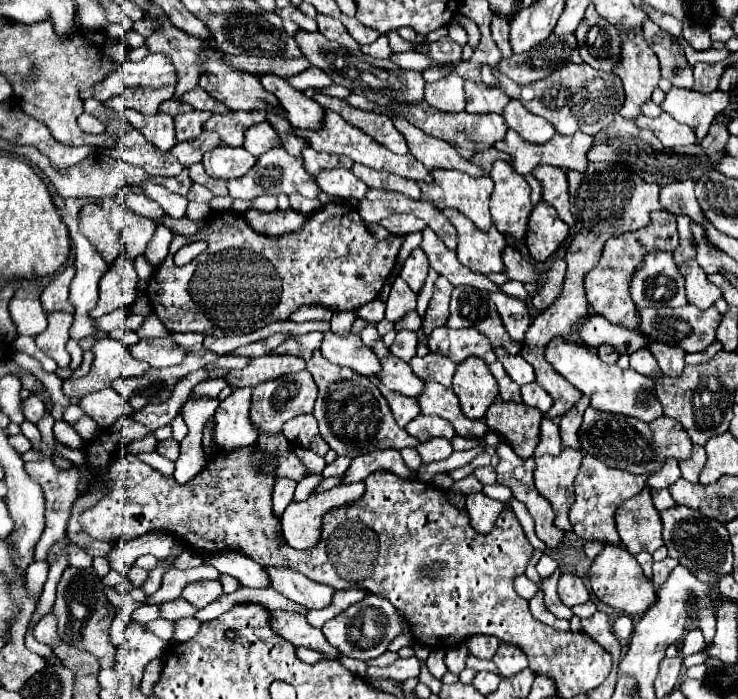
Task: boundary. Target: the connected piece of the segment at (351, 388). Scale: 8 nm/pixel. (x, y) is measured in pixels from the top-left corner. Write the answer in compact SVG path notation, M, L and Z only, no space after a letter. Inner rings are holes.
M314 350L314 356L306 362L306 370L314 376L314 382L318 386L314 418L318 420L320 436L338 456L356 458L374 450L402 450L408 446L418 446L418 440L396 424L384 396L370 382L370 378L356 374L354 370L330 364L320 350Z

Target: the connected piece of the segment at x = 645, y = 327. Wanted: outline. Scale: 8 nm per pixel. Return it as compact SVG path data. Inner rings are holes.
M688 304L684 308L638 308L640 314L640 330L654 338L656 342L672 344L672 346L682 346L686 352L700 352L706 346L710 346L716 340L716 328L720 326L720 312L716 306L710 306L708 310L700 310L694 304Z

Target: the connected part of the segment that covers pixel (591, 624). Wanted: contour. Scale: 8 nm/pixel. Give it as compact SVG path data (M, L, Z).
M596 612L592 618L584 618L582 620L582 630L592 638L596 640L600 646L604 646L610 654L612 654L612 662L614 662L614 668L620 660L620 652L622 652L622 646L618 642L618 638L614 636L612 632L612 624L608 620L608 616L604 612Z

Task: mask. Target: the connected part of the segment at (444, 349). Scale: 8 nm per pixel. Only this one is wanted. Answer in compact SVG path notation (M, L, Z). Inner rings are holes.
M448 326L436 328L430 334L428 348L436 354L448 356L456 364L464 362L470 356L478 356L486 364L492 364L496 360L496 354L488 338L472 328L466 328L466 330L452 330Z

